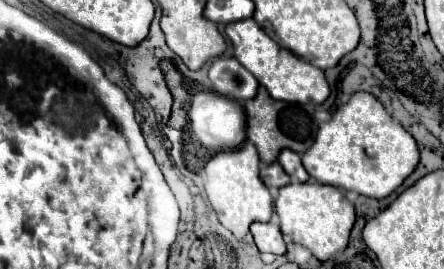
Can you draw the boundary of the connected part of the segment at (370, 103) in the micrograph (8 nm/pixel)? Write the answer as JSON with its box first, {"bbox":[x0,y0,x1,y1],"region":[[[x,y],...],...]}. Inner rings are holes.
{"bbox":[302,92,418,198],"region":[[[356,92],[328,122],[320,124],[312,148],[302,154],[302,164],[322,184],[354,190],[368,198],[386,198],[414,172],[418,146],[372,94]]]}

